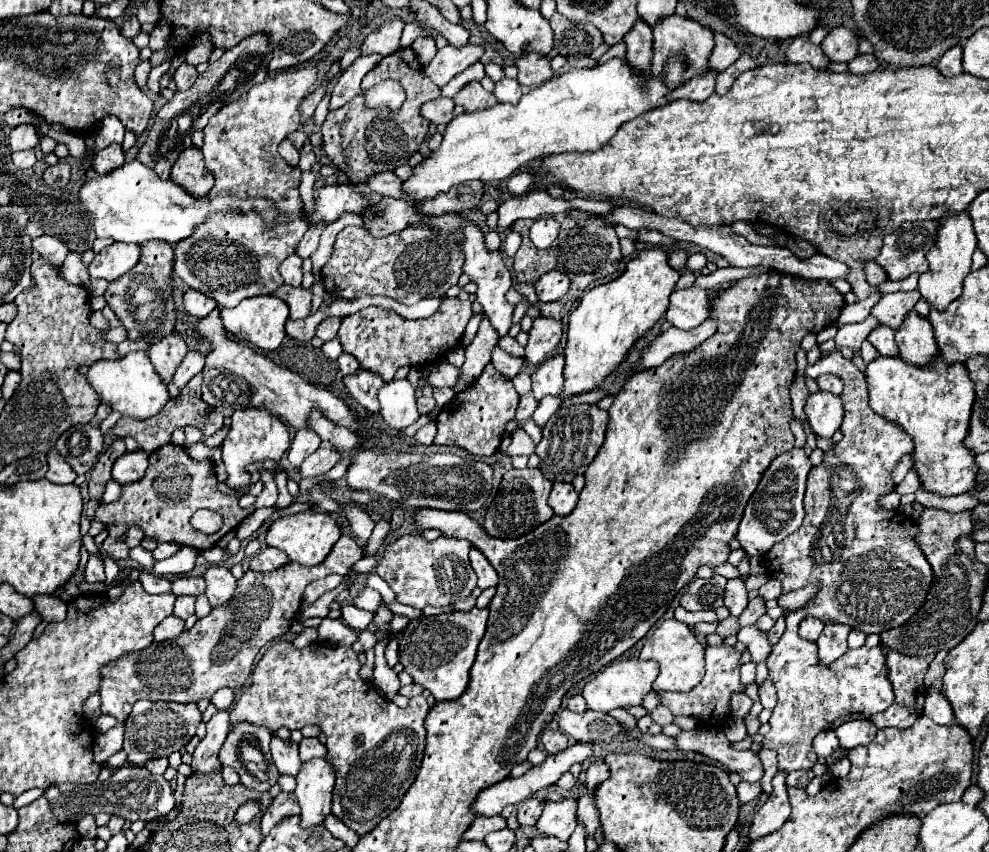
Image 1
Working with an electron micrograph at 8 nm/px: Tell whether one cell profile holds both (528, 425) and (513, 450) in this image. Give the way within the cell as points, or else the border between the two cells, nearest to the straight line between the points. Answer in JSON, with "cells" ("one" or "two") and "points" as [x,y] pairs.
{"cells":"two","points":[[520,428],[537,445]]}

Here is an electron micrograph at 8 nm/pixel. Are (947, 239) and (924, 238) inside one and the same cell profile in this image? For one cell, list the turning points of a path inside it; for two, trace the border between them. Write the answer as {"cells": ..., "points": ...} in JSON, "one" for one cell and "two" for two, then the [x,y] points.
{"cells":"two","points":[[919,275],[928,271],[926,254],[936,243],[937,231],[940,227],[939,221]]}

